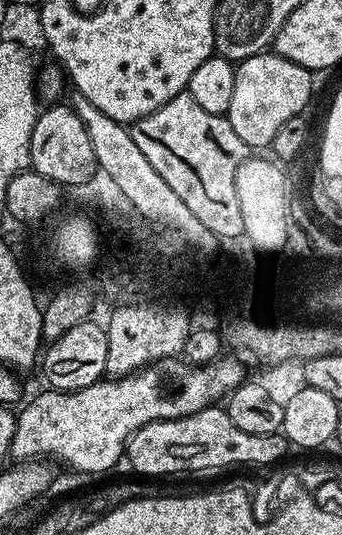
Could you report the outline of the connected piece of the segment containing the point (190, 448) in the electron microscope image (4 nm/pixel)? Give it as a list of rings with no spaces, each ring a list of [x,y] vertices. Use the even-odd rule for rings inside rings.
[[[225,408],[201,409],[180,419],[148,423],[130,436],[125,456],[135,474],[146,479],[165,479],[171,475],[202,475],[205,469],[226,469],[229,465],[274,465],[288,450],[288,442],[278,433],[252,435],[240,431]]]

